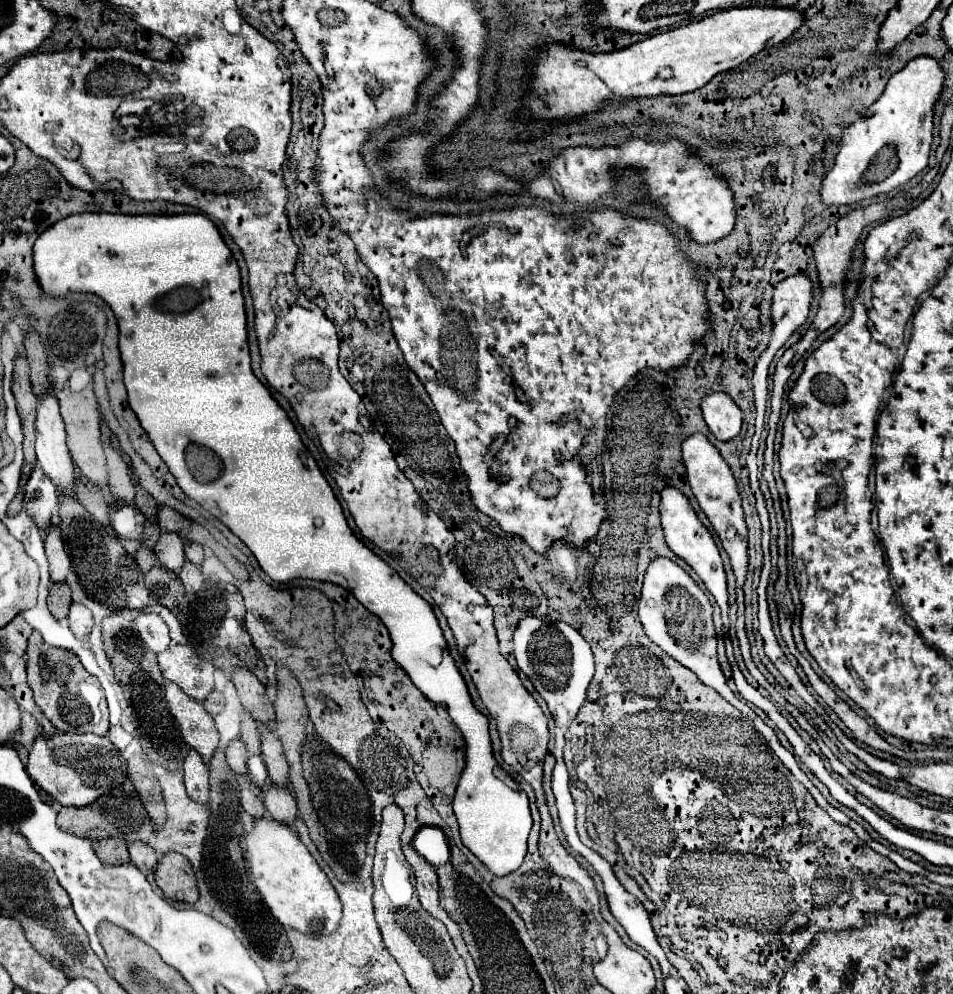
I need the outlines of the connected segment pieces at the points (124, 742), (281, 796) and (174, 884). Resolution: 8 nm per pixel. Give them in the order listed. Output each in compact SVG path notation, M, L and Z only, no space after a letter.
M112 727L112 729L108 731L108 737L110 737L110 741L112 741L120 751L124 751L124 749L128 747L128 743L132 741L132 735L128 735L122 727Z
M270 787L264 799L266 813L270 819L276 819L288 827L294 825L296 821L296 803L290 801L290 791L288 789L278 789Z
M168 853L164 855L154 871L156 885L162 889L162 893L172 901L184 901L184 903L196 903L198 901L198 887L196 887L196 875L190 865L190 861L180 853Z

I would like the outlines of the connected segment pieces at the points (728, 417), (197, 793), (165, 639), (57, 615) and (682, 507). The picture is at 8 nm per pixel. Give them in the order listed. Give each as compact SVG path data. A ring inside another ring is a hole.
M710 393L702 399L702 415L718 441L734 439L740 433L742 411L728 393Z
M190 751L184 761L184 783L188 797L192 801L208 805L210 801L210 785L208 785L208 767L200 759L196 751Z
M140 613L136 617L136 629L140 633L140 639L154 651L160 653L170 645L170 635L166 623L154 615L154 613Z
M66 583L60 585L52 585L50 595L48 595L48 609L54 615L54 619L64 619L68 615L68 609L72 605L70 599L70 587Z
M666 485L664 491L662 491L660 521L662 521L662 529L664 529L664 537L666 537L668 547L696 571L696 575L702 579L702 583L714 595L714 599L728 599L726 575L724 575L724 567L722 567L722 559L720 559L718 547L716 547L710 531L698 519L698 515L694 511L694 507L690 505L688 497L684 493L680 493L672 485Z

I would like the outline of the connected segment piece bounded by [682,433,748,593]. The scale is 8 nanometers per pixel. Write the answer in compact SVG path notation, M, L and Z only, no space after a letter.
M696 433L690 435L684 443L682 443L682 459L686 465L686 473L688 473L688 483L692 487L692 493L700 505L700 509L708 515L712 527L716 529L724 551L730 557L732 563L732 571L736 577L736 587L738 593L744 585L746 579L746 567L748 567L748 529L744 523L744 513L742 513L742 505L740 505L740 495L736 489L736 481L734 475L730 471L730 467L726 465L726 461L722 459L720 451L708 441L706 435Z

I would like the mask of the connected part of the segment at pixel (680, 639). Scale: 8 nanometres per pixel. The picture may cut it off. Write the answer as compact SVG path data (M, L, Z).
M656 557L650 561L646 577L644 577L644 585L642 585L638 615L640 615L646 635L658 647L662 647L678 663L688 667L704 685L718 691L742 715L752 719L756 729L762 733L762 737L768 741L770 747L774 747L774 743L780 743L774 729L768 723L764 723L750 709L750 705L740 701L726 685L726 677L722 675L718 657L716 657L716 633L714 633L714 625L712 625L712 605L710 605L708 597L704 595L704 591L694 583L694 579L680 565L676 565L672 559Z

